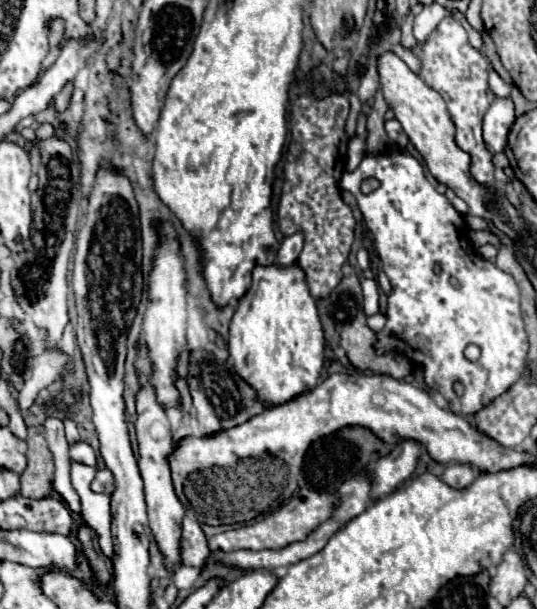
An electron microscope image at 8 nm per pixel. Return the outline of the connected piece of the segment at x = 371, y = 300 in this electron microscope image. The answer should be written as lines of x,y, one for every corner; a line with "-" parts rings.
362,279
364,289
364,311
366,315
378,313
378,285
374,279

